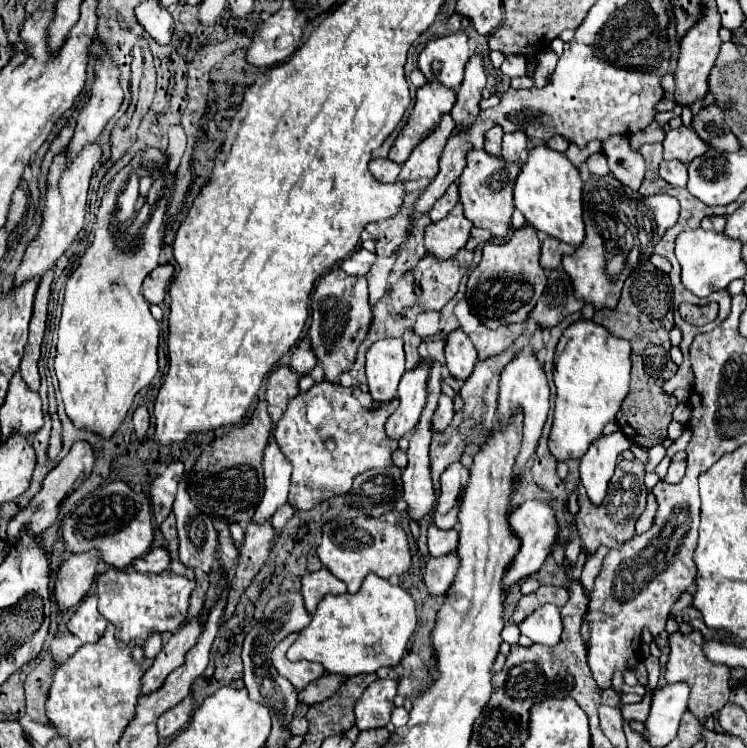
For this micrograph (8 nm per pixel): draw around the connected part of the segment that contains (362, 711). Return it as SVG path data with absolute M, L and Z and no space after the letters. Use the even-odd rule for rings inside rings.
M378 679L366 687L362 697L354 705L356 727L360 731L386 727L390 723L396 687L398 687L398 681L394 679Z

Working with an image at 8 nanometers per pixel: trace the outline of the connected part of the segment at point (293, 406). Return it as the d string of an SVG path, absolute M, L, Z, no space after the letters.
M326 381L314 383L306 393L298 393L288 403L284 417L278 421L278 425L274 429L280 449L284 451L284 455L290 459L290 463L294 467L288 501L296 509L312 509L312 507L320 505L320 501L324 497L330 499L330 497L348 493L352 479L358 473L362 473L366 469L376 469L376 467L384 469L384 467L392 465L390 455L394 449L398 449L398 443L386 435L384 423L396 411L396 407L398 407L398 401L372 405L370 393L362 391L360 387L336 387Z

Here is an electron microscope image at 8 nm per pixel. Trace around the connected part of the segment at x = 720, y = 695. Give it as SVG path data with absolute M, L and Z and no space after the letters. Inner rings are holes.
M672 633L670 635L670 655L668 655L668 663L666 663L666 683L678 683L684 681L690 687L690 699L688 699L688 711L698 719L700 725L704 725L706 717L718 713L722 709L722 705L726 705L726 701L730 699L730 669L726 665L716 665L710 663L704 653L702 653L702 635L700 633L690 633L690 635L682 635L682 633Z

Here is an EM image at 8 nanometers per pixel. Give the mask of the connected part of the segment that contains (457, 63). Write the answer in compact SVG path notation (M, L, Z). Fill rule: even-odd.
M450 33L430 41L422 49L418 65L428 81L436 79L456 91L464 79L464 65L468 59L468 37L464 33Z

